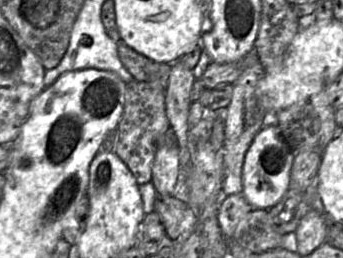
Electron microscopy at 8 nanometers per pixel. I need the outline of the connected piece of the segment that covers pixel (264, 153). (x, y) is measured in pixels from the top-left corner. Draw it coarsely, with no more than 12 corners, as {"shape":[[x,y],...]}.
{"shape":[[275,123],[244,158],[242,194],[270,209],[291,187],[295,153]]}

